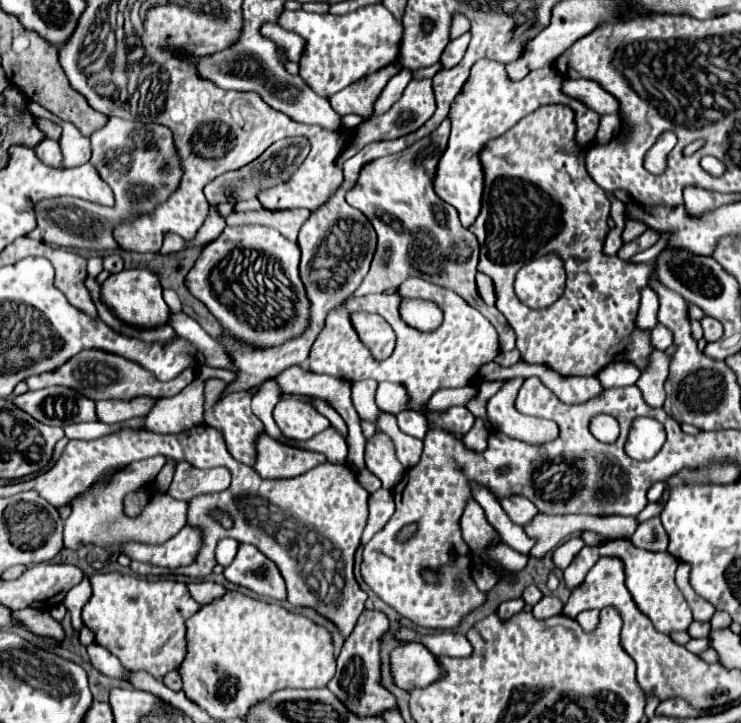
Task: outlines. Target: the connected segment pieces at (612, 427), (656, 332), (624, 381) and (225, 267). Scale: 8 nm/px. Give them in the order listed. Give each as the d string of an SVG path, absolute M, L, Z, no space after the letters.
M606 414L595 416L590 422L590 431L592 435L603 443L613 443L619 436L620 428L618 421Z
M657 324L651 332L651 344L655 350L667 350L671 344L673 344L673 334L663 326L663 324Z
M611 362L597 374L597 380L603 388L631 386L637 382L639 374L641 374L641 370L631 362Z
M261 224L227 226L219 238L203 248L185 276L185 284L229 336L251 346L279 346L307 328L309 300L299 280L299 246L275 228Z

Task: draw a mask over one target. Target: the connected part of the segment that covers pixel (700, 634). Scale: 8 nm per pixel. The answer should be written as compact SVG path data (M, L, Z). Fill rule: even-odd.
M693 622L687 632L689 632L691 638L707 638L709 636L709 630L711 630L711 624L709 622Z

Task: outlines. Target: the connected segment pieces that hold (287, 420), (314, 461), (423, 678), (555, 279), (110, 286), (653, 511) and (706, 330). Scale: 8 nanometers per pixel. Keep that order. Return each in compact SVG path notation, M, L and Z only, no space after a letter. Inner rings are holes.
M294 398L281 400L275 406L273 418L279 430L295 440L308 440L330 427L330 422L309 402Z
M261 434L257 438L255 470L261 478L273 478L273 480L295 478L323 462L327 462L327 460L319 452L297 450L297 448L277 444L277 440L269 438L267 434ZM285 450L287 450L287 456L285 456Z
M405 644L397 646L391 652L391 676L393 682L411 692L413 688L425 688L439 680L443 668L437 658L421 644Z
M555 254L537 258L517 272L515 292L519 300L531 308L551 306L555 300L559 300L563 288L565 288L563 262Z
M123 270L119 274L111 274L103 282L103 300L105 304L127 324L135 324L141 328L155 328L167 324L169 318L169 306L165 304L161 296L161 284L157 274L151 270Z
M647 504L639 514L637 514L637 522L645 522L649 520L649 516L659 516L663 510L663 504Z
M705 316L701 320L701 326L703 326L703 338L707 342L715 342L715 340L719 340L723 336L723 326L717 320L709 318L709 316Z

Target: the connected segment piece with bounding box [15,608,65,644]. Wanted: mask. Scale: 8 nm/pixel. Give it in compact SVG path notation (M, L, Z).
M25 608L25 610L15 612L15 620L23 628L27 628L29 632L33 632L37 636L53 638L59 644L65 640L63 626L59 622L55 622L49 612L41 612L41 610L35 610L35 608Z

